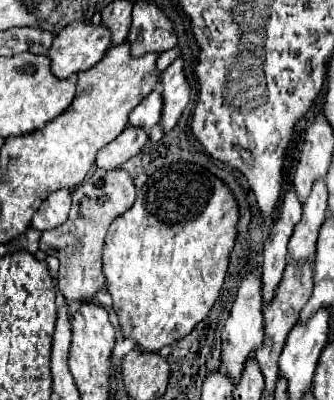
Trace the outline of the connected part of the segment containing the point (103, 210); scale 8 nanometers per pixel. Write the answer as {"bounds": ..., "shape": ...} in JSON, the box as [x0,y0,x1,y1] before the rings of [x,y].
{"bounds":[39,169,137,309],"shape":[[[97,169],[87,181],[83,181],[83,185],[71,191],[73,205],[65,225],[41,235],[39,249],[59,259],[57,287],[61,289],[69,309],[77,309],[79,303],[91,299],[95,291],[105,287],[105,277],[101,269],[105,233],[113,223],[113,219],[123,215],[133,205],[135,197],[137,197],[137,189],[127,171],[113,169],[103,173],[103,169]]]}

